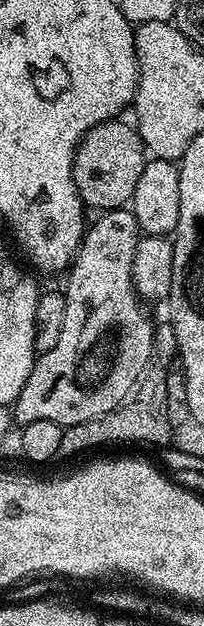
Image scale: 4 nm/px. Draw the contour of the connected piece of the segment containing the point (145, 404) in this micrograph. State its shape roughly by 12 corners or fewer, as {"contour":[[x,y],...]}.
{"contour":[[156,325],[155,353],[127,401],[66,427],[60,455],[110,442],[171,442],[167,358],[171,325]]}

